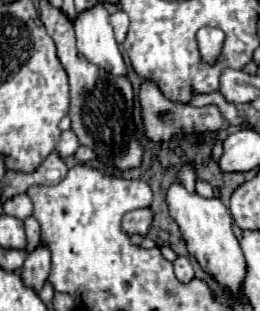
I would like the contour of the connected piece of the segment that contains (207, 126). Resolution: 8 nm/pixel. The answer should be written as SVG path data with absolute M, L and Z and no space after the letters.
M145 81L141 85L139 101L141 101L141 107L143 107L143 121L145 121L147 137L151 141L163 141L165 143L177 133L181 133L181 135L203 135L203 133L209 133L209 131L217 131L223 123L223 117L221 117L221 113L215 105L193 107L189 103L173 103L151 81Z

